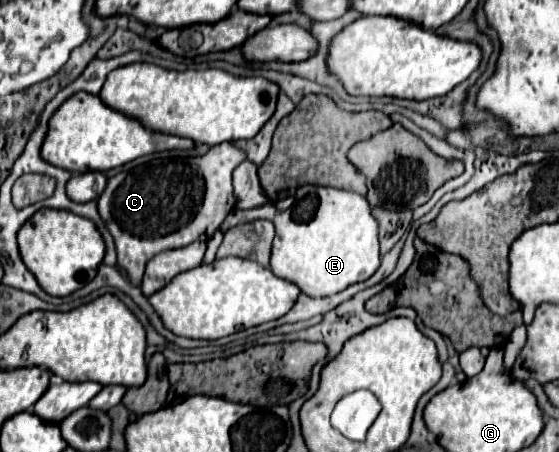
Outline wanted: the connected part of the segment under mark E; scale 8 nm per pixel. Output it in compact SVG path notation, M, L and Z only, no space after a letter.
M305 184L297 188L295 204L279 212L275 208L235 210L221 224L221 230L243 224L245 220L267 218L275 224L275 240L271 252L271 270L285 280L291 280L303 294L313 298L333 296L351 284L363 282L381 266L379 252L379 224L371 212L365 196L341 188L325 188Z

